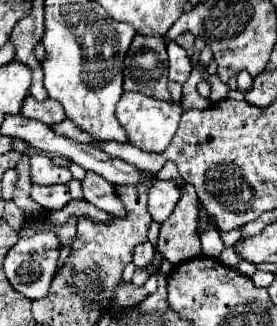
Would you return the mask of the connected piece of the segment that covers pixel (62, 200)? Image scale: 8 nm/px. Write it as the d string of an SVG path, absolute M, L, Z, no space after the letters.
M32 186L30 198L46 210L60 210L70 202L68 186Z

